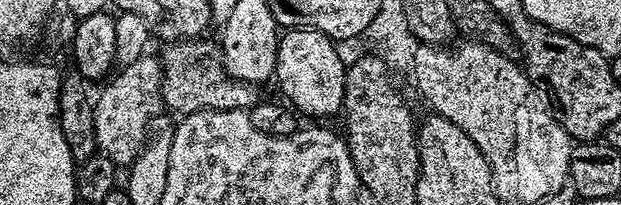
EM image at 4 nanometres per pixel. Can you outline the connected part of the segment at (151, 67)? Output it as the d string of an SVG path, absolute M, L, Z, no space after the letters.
M146 52L134 64L120 66L103 83L104 91L95 95L93 110L94 136L96 149L99 153L110 156L117 168L127 168L132 165L149 137L148 125L152 117L162 110L162 95L160 81L164 79L164 72L159 57Z

